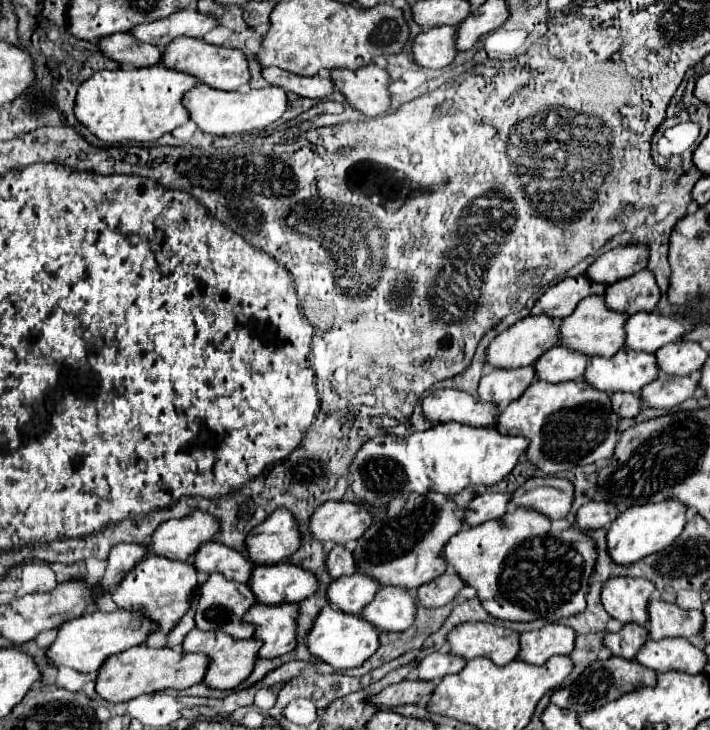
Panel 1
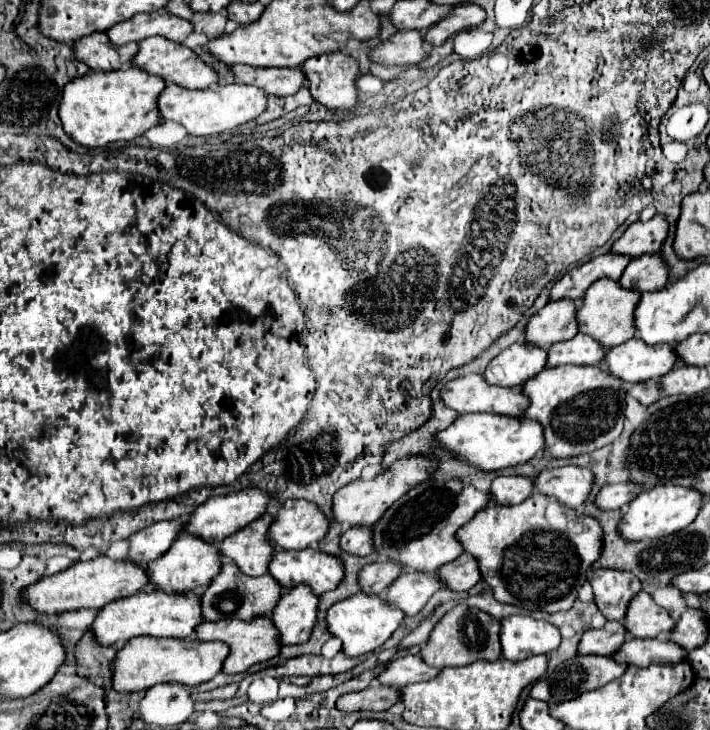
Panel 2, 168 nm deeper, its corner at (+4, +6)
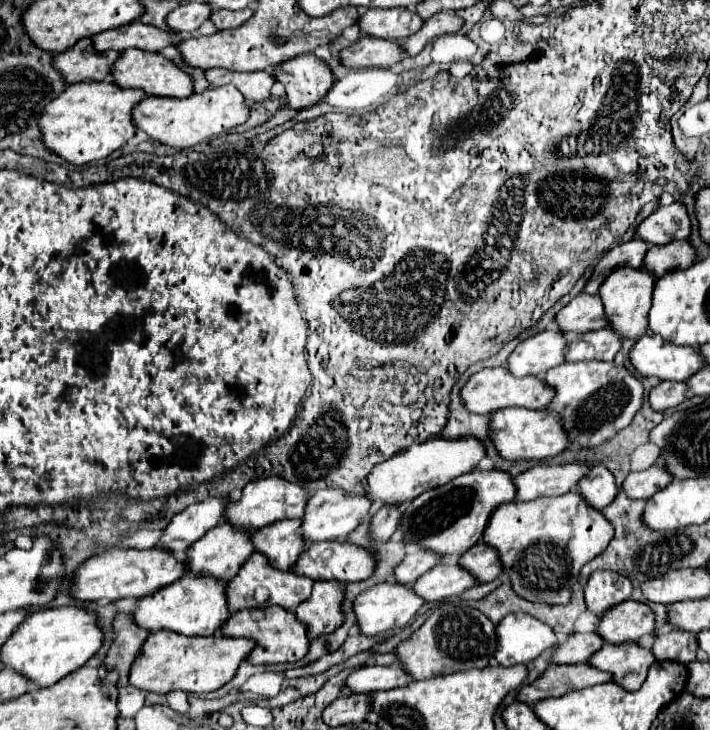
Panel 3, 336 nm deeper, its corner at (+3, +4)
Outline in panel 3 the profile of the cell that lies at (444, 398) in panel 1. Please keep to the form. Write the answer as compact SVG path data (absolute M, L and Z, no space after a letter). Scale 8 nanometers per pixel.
M499 366L499 368L485 368L485 370L473 374L467 380L467 384L461 388L461 398L463 398L465 408L473 414L491 414L493 410L505 408L505 406L521 406L521 408L539 410L551 402L553 390L535 376L515 378L515 376L507 374L507 368Z

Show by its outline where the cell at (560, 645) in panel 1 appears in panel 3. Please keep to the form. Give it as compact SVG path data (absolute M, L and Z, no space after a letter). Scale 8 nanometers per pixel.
M515 612L505 616L499 624L497 624L497 652L495 652L495 660L503 666L513 666L513 664L529 664L533 662L543 650L551 648L557 644L555 632L545 626L543 622L535 620L531 614L525 612Z

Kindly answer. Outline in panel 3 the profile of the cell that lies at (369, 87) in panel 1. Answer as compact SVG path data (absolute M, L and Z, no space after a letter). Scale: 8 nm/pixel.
M301 54L275 68L275 78L285 84L287 102L293 110L319 104L335 84L329 64L313 54Z

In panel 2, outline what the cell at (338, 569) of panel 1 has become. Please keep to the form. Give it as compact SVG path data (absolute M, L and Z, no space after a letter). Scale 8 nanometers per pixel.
M352 526L342 534L340 546L346 552L352 552L356 556L366 556L374 550L372 540L370 540L372 530L374 530L374 526Z

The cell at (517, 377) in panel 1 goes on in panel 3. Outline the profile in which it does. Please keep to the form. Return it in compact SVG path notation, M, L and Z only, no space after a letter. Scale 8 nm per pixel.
M559 330L539 332L535 336L529 336L527 340L523 340L511 352L511 356L507 358L507 370L517 378L523 378L523 376L539 376L539 378L543 378L547 370L551 370L551 368L559 366L561 362L565 362L565 358L563 358L565 348L567 348L567 338L563 334L559 334Z

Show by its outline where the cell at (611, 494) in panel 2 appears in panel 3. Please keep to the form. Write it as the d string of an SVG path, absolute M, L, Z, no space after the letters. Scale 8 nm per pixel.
M651 466L643 472L631 472L623 482L623 490L633 500L647 500L651 498L651 494L667 486L669 480L671 476L667 474L667 470L659 470L659 466Z

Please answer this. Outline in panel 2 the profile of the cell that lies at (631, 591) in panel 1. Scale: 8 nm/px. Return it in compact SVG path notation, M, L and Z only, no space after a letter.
M594 570L590 576L594 602L606 620L622 622L628 602L640 592L640 580L632 572Z

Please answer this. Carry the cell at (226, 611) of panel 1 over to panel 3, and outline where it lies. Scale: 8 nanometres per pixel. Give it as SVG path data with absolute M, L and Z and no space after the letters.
M253 552L249 556L249 560L241 566L239 574L227 582L225 598L227 598L227 608L231 614L239 612L243 608L267 608L267 606L281 606L281 608L293 612L295 606L299 606L299 602L309 598L311 586L313 586L313 580L309 580L309 578L299 578L293 572L271 570L271 566L267 566L267 560L263 558L263 554Z

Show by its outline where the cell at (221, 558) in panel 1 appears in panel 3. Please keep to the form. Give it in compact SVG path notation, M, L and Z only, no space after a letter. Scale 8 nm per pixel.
M279 520L251 534L255 552L263 554L267 562L277 570L289 570L295 558L305 550L305 542L299 536L299 520Z

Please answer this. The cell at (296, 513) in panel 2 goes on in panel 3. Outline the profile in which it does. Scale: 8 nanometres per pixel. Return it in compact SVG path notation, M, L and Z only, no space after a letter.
M317 490L305 504L305 512L301 518L301 536L305 542L321 542L321 540L343 540L359 520L367 514L369 500L365 496L347 496L343 490Z

